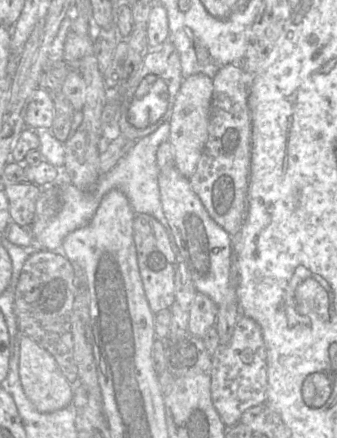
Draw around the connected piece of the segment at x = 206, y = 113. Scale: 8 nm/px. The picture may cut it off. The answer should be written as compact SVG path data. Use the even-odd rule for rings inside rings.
M203 73L193 74L184 78L176 95L169 120L169 142L174 150L175 166L187 179L194 173L208 138L212 95L213 80Z

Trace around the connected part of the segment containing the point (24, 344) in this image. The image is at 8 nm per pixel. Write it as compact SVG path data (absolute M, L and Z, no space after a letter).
M23 337L20 343L19 375L24 393L39 412L54 412L72 403L75 385L64 376L52 354L30 337Z

